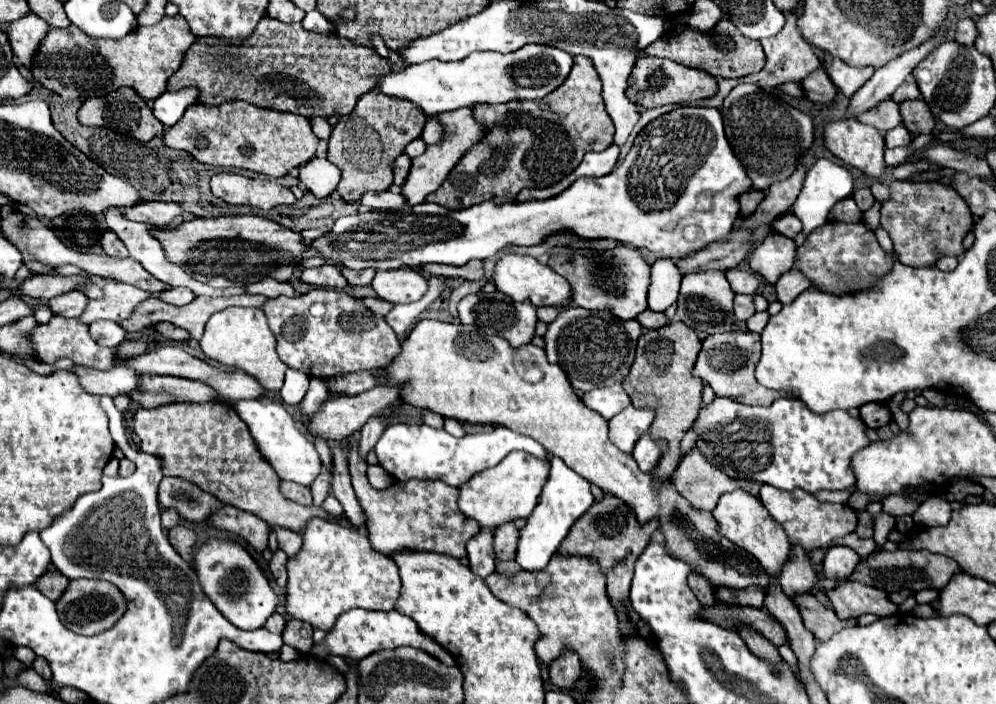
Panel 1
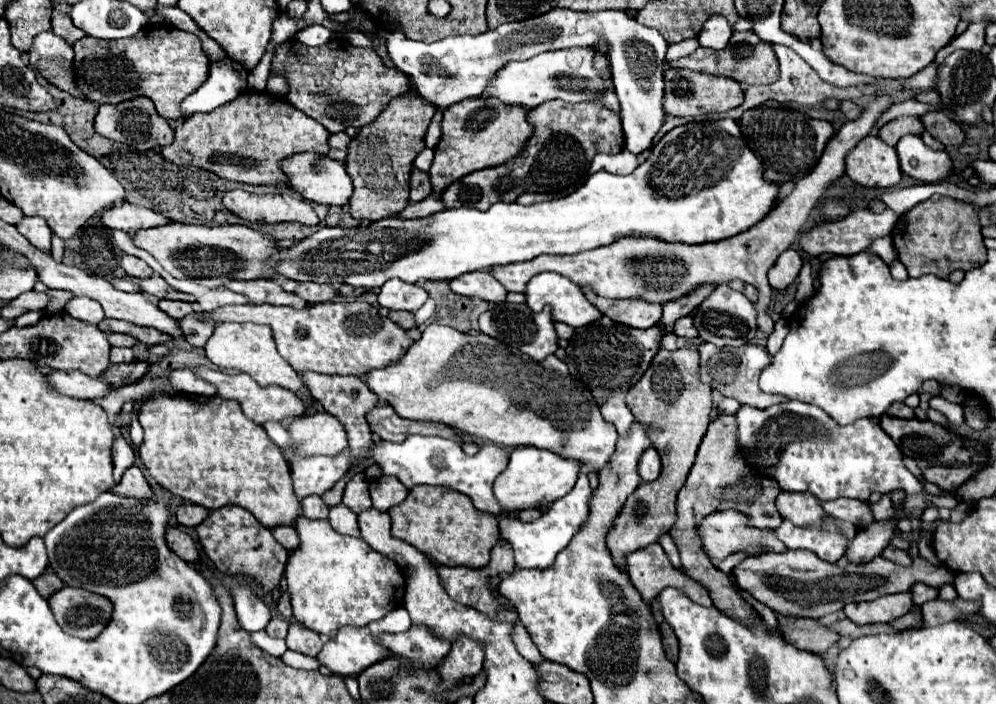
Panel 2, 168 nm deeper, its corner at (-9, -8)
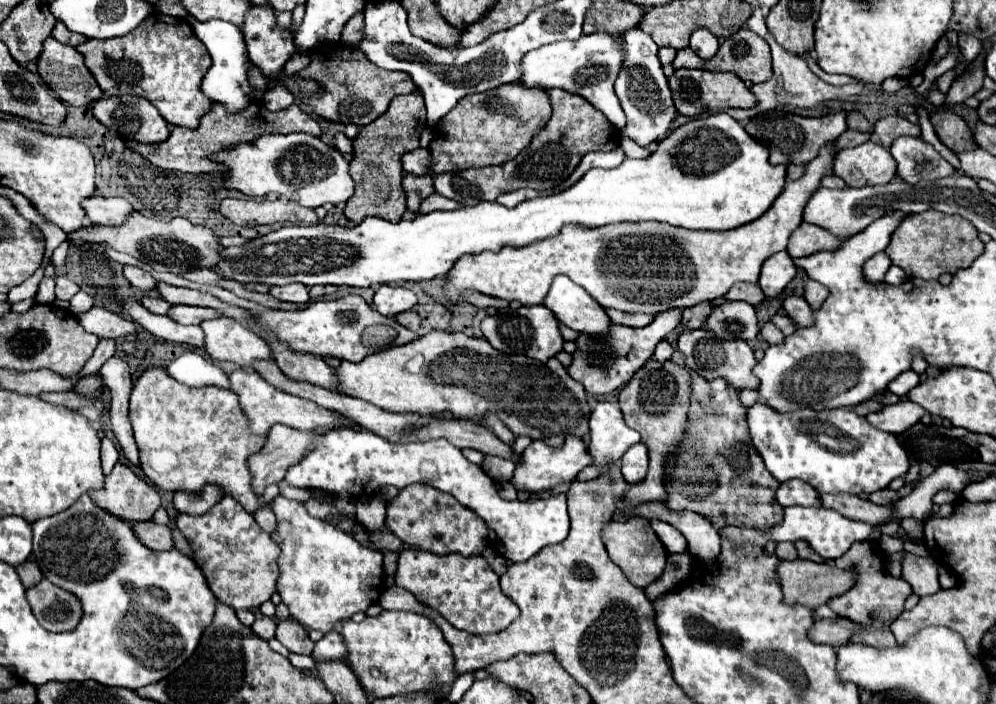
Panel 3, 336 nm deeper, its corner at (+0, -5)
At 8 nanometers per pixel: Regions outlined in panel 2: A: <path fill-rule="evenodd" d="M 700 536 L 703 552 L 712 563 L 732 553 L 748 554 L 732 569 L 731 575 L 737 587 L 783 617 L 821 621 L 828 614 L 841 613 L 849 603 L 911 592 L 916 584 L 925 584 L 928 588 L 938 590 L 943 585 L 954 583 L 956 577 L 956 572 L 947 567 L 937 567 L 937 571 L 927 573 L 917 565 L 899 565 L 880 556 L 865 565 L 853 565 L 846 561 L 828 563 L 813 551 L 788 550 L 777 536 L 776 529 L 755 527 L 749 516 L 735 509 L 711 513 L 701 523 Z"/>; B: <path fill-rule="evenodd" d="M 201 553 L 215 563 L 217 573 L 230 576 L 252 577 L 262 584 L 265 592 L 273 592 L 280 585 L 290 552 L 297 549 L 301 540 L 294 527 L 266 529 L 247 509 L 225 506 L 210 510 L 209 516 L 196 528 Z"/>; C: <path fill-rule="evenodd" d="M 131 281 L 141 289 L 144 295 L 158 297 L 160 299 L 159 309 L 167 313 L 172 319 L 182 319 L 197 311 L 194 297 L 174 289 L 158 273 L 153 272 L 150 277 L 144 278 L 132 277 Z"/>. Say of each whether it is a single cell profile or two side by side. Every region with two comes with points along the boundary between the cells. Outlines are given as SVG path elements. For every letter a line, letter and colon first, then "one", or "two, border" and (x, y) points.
A: two, border (787, 550), (781, 552), (766, 551), (756, 556), (748, 556)
B: two, border (272, 530), (272, 535), (289, 552)
C: two, border (160, 300), (166, 298), (194, 303)

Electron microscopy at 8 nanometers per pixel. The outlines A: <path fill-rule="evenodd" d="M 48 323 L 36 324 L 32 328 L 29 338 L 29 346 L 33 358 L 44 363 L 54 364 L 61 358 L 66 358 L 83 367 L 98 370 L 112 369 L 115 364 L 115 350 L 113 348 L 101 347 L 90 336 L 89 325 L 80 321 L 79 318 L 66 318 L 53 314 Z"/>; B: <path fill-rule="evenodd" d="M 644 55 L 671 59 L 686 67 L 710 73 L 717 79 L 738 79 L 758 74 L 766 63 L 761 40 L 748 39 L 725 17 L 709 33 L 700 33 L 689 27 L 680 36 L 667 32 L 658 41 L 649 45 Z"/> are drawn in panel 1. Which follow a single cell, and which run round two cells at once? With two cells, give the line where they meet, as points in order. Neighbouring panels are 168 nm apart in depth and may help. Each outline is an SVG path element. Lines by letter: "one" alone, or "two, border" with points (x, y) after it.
A: one
B: one

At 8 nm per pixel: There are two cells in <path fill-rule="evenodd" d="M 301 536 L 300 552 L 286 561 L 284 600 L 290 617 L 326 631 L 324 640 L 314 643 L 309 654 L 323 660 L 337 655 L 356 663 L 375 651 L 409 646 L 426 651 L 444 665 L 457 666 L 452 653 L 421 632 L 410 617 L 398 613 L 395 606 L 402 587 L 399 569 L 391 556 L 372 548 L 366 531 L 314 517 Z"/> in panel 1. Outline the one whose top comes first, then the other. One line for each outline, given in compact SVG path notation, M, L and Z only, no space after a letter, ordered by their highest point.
M314 517L304 526L301 536L300 552L286 561L287 586L284 589L284 600L285 611L290 617L328 632L334 627L338 617L351 609L391 611L395 608L402 587L399 569L391 556L384 556L372 548L366 531L336 524L334 520Z
M354 608L342 613L334 627L326 632L326 636L320 643L314 643L310 648L309 654L319 659L327 660L330 655L343 657L350 663L356 663L364 657L382 651L385 649L393 649L396 647L409 646L426 651L432 657L436 657L444 665L457 666L456 658L449 653L447 649L440 646L437 641L421 632L416 622L410 617L401 615L397 609L391 611L374 611Z

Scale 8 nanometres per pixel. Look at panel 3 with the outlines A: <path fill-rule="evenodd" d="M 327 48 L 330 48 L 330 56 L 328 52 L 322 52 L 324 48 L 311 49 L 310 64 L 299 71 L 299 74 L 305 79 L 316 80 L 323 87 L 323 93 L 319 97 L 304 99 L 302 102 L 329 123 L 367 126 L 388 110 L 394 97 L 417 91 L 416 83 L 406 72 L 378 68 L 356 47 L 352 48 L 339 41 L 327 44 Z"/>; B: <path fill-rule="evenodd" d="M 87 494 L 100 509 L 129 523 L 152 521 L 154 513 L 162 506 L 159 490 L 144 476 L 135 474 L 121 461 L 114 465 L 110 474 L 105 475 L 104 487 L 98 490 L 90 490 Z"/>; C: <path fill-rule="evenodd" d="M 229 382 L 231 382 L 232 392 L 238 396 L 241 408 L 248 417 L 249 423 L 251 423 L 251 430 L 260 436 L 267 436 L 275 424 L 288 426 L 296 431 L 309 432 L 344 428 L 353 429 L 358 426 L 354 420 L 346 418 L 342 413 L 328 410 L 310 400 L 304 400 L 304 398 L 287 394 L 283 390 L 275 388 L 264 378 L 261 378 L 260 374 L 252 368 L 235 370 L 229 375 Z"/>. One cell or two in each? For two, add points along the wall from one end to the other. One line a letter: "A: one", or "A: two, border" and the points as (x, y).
A: one
B: one
C: one

